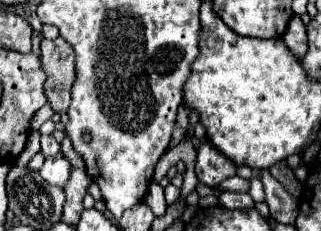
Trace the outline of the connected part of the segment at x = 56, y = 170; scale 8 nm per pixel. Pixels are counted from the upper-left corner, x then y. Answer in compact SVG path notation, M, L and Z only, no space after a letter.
M58 153L56 157L46 157L46 161L44 161L44 165L42 165L42 169L38 173L50 185L64 187L66 181L70 179L70 171L72 171L72 167L70 167L68 159L62 153Z

